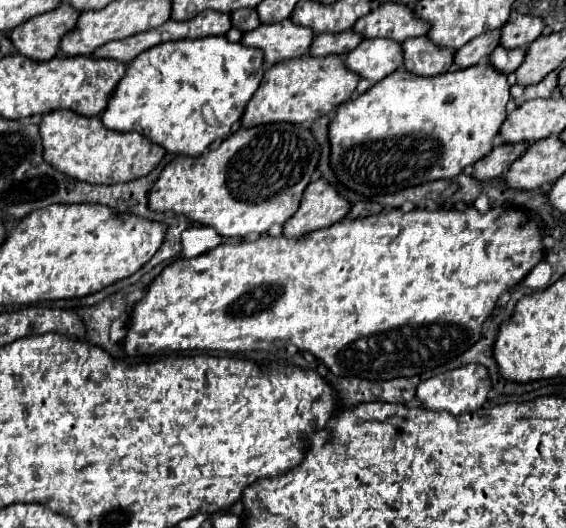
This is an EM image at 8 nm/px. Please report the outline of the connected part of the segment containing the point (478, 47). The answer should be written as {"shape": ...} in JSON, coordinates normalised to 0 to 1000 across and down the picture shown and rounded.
{"shape":[[[880,55],[866,63],[852,63],[852,70],[837,70],[837,78],[827,78],[809,100],[802,100],[802,123],[809,131],[823,131],[834,123],[852,119],[873,93],[880,89]]]}

